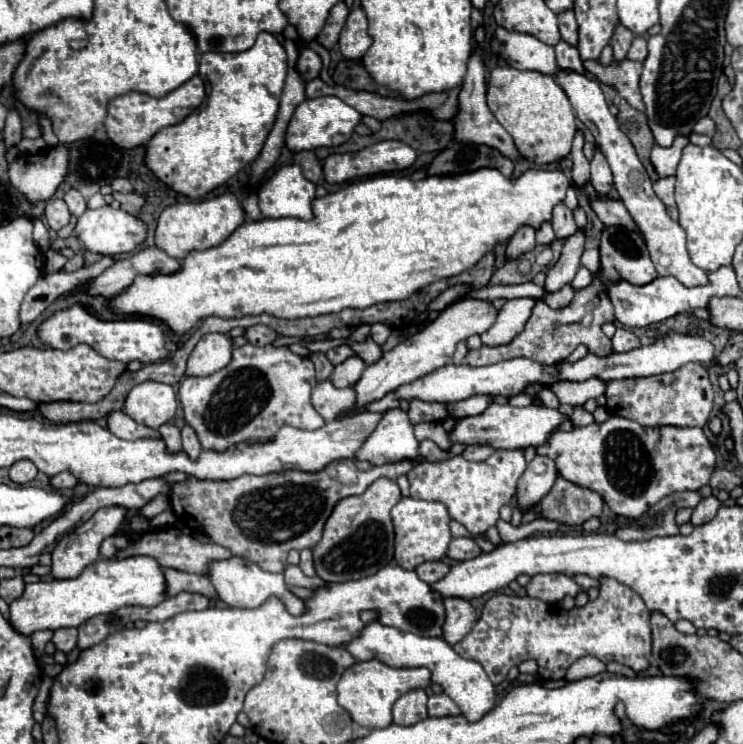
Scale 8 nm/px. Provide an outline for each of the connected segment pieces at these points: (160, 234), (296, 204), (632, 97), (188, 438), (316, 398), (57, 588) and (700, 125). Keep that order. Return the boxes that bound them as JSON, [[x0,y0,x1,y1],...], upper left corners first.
[[156,194,244,258],[258,164,314,220],[584,60,644,110],[182,424,202,460],[310,380,354,420],[10,556,166,634],[694,116,716,136]]

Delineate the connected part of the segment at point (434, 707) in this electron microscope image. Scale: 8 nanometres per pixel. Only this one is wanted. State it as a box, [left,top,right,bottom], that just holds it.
[428,692,460,716]

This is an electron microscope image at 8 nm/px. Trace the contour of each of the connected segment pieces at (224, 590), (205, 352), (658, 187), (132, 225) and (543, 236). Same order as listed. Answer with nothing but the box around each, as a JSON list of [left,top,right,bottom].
[[208,556,304,614],[188,334,232,376],[654,176,678,220],[76,206,148,256],[536,222,554,244]]

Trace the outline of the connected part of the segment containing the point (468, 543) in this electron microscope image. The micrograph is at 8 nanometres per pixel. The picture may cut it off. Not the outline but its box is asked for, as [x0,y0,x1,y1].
[448,538,482,562]

